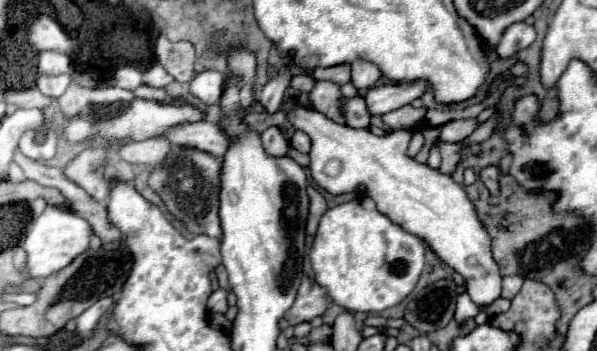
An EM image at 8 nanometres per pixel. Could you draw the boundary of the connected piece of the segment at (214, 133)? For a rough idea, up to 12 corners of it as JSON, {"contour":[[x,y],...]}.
{"contour":[[210,122],[164,134],[172,146],[196,146],[224,158],[230,136]]}

